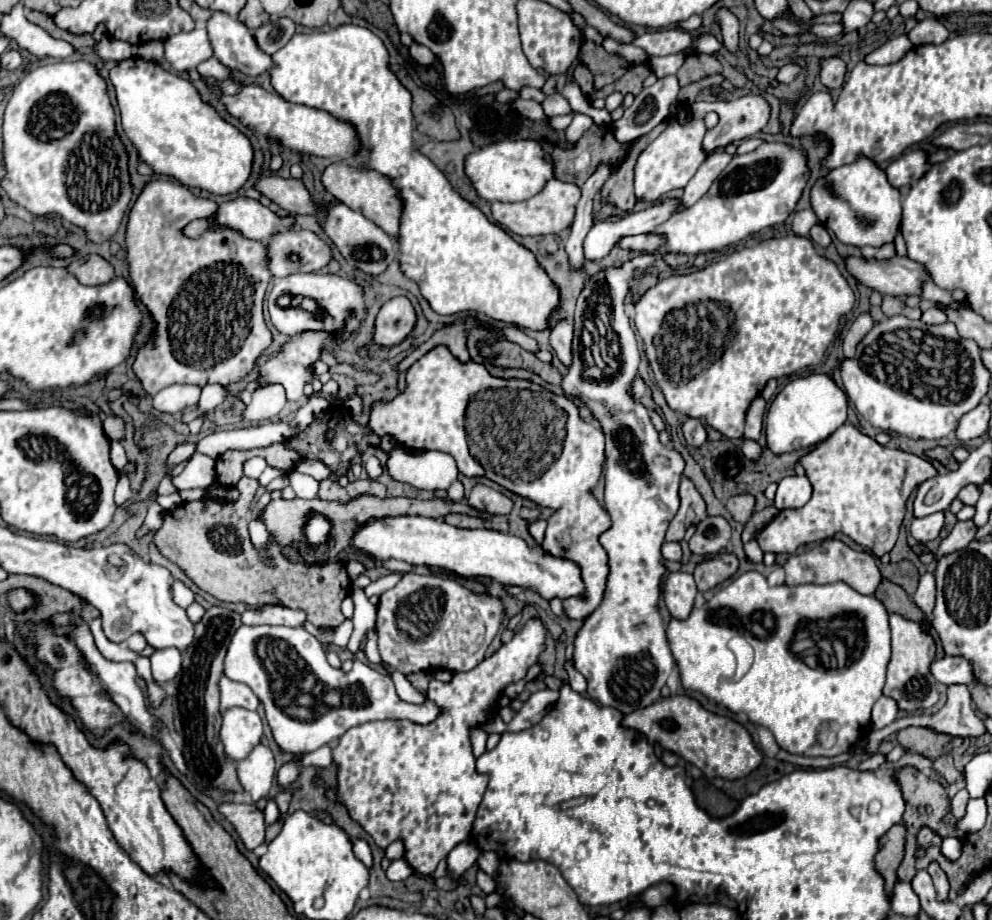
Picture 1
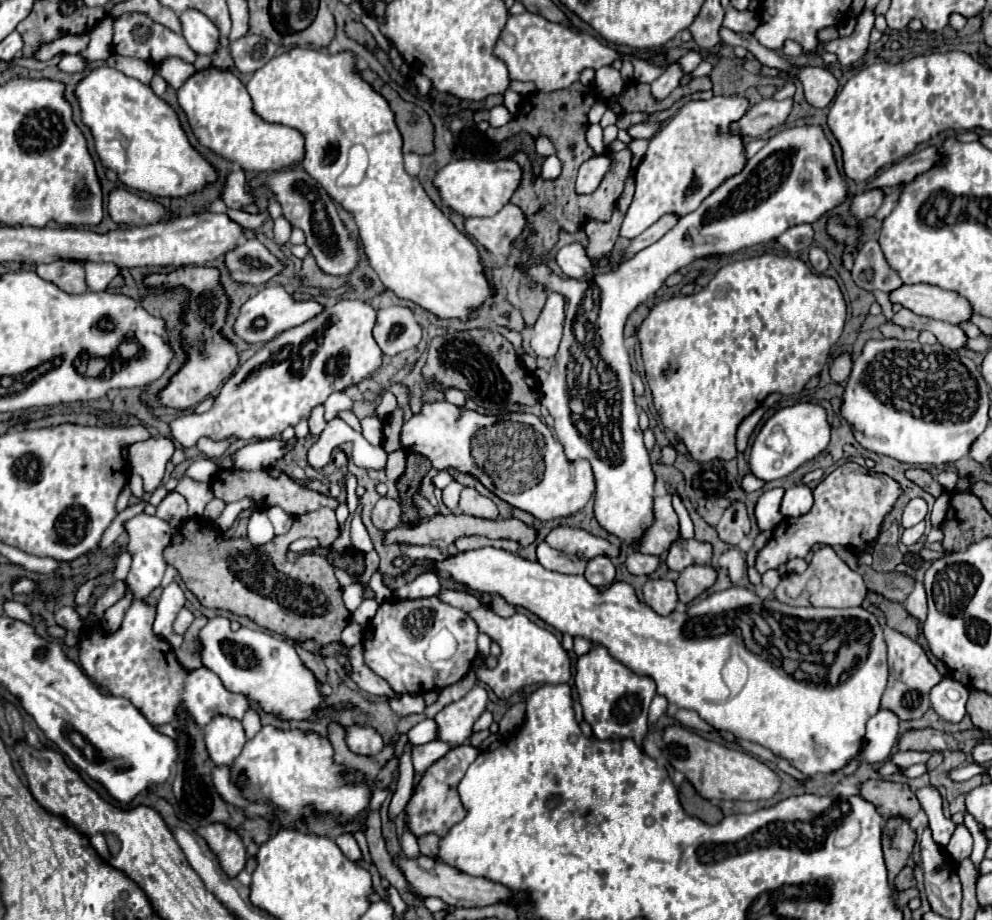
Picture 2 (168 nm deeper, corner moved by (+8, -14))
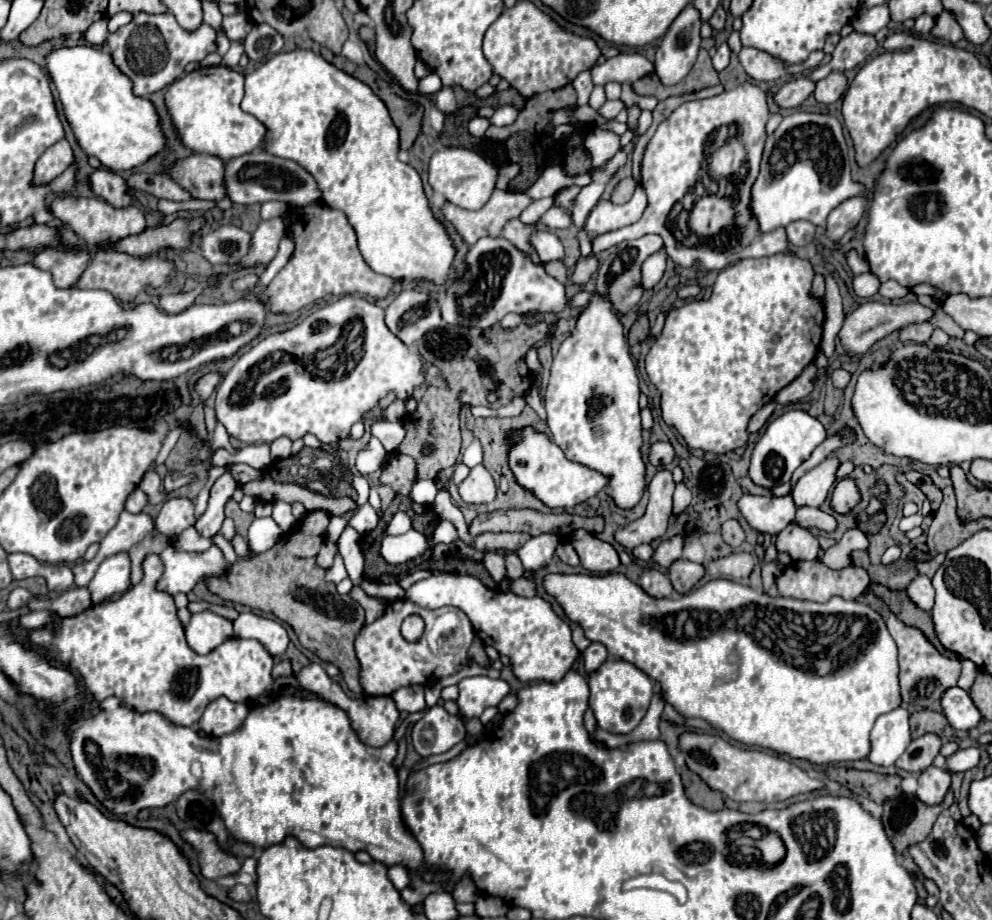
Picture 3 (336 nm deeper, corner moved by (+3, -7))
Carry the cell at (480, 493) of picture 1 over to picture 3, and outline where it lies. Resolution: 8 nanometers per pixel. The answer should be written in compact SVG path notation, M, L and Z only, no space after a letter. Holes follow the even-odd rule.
M484 465L470 469L470 475L458 485L458 493L466 503L492 503L496 499L496 485Z

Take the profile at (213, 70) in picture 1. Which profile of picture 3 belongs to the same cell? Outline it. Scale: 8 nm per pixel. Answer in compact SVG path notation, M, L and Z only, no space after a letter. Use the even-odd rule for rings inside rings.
M214 65L214 67L200 67L182 79L176 79L166 91L166 107L172 115L172 123L178 129L178 135L182 137L184 145L196 153L206 153L206 155L216 155L224 161L242 157L246 153L252 153L254 149L264 149L266 143L266 133L268 129L264 123L260 123L254 115L244 113L240 103L244 97L244 75L228 69L224 65Z

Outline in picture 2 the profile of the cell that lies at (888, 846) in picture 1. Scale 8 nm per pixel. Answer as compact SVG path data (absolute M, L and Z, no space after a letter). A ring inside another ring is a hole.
M889 818L883 826L883 852L889 870L889 880L893 882L899 870L909 862L915 846L915 830L911 830L905 818Z

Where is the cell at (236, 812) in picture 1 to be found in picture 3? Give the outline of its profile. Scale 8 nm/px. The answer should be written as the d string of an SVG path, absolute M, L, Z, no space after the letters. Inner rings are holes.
M186 829L182 835L186 841L190 841L196 847L196 851L200 855L202 875L206 879L220 879L220 877L240 871L240 867L242 867L240 859L234 857L232 853L224 851L210 831Z

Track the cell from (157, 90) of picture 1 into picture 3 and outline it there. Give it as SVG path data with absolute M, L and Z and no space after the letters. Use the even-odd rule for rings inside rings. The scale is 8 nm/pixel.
M90 45L60 47L48 55L48 73L54 79L64 115L80 147L88 155L98 157L110 171L140 167L166 149L166 137L156 107L150 99L134 95L130 77L116 67L106 49Z

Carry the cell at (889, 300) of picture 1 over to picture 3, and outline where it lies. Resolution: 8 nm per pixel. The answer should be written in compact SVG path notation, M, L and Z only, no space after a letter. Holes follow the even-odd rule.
M918 323L918 325L908 325L900 329L900 341L902 343L926 343L932 335L934 325L932 323Z

